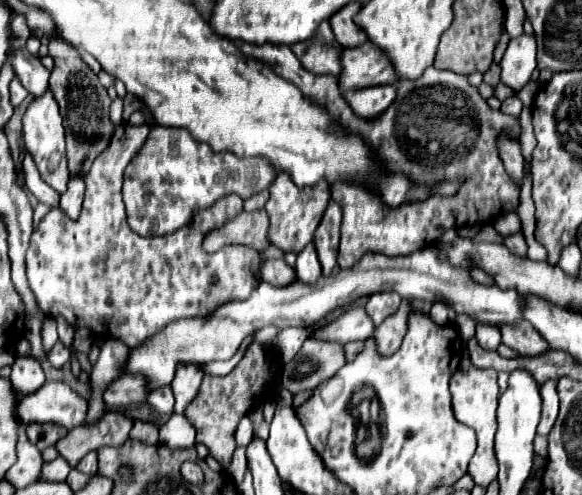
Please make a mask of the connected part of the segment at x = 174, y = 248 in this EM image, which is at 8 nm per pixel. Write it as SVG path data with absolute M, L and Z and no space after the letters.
M125 122L115 128L111 144L99 158L95 158L93 166L85 174L85 198L81 216L77 222L69 220L61 208L51 208L39 226L31 234L31 242L27 248L27 280L29 288L35 294L39 310L49 318L65 318L71 326L87 326L93 324L93 334L99 336L113 336L125 342L129 348L139 346L151 334L157 334L159 328L167 326L173 320L189 318L189 316L203 316L217 306L229 300L245 300L249 292L259 286L259 270L261 270L261 254L251 250L251 246L223 246L223 250L215 254L207 254L201 248L203 236L215 228L223 226L235 214L243 212L243 200L235 194L223 196L207 210L199 210L191 218L191 222L179 228L173 234L165 234L159 238L143 238L137 236L129 224L125 214L125 204L121 198L121 180L127 164L139 154L145 140L149 136L149 126L127 126Z

